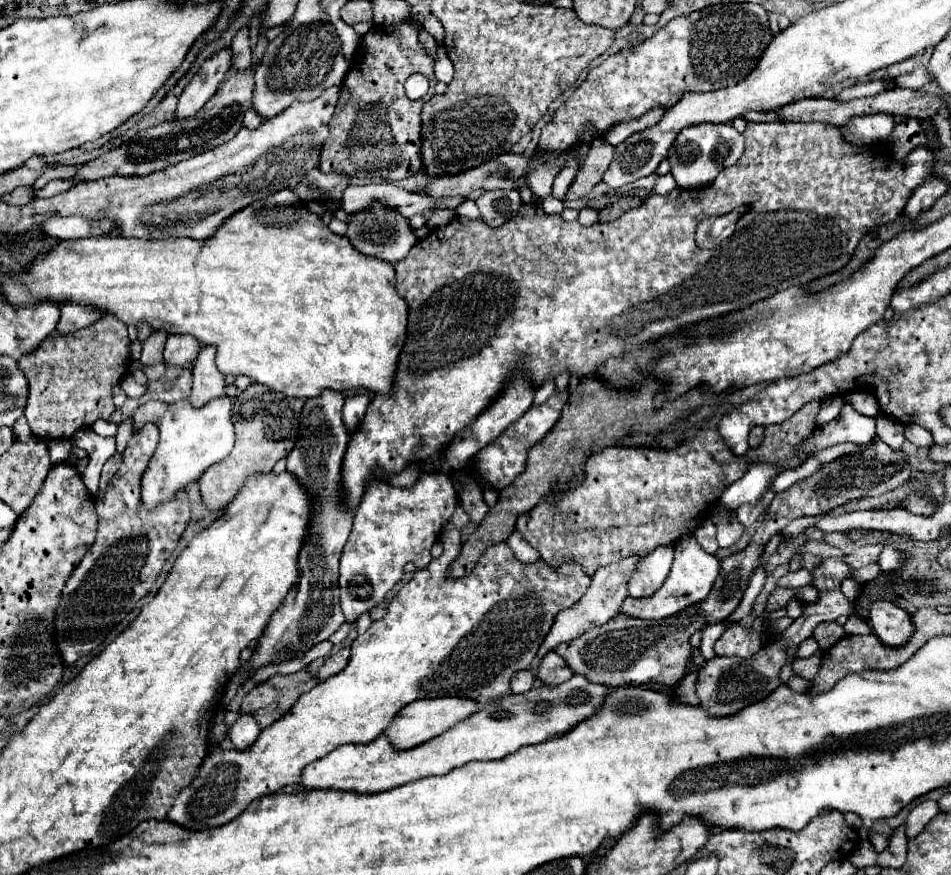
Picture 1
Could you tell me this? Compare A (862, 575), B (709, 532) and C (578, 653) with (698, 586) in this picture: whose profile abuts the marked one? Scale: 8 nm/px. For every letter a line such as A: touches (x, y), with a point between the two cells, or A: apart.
A: apart
B: touches (701, 545)
C: touches (680, 610)

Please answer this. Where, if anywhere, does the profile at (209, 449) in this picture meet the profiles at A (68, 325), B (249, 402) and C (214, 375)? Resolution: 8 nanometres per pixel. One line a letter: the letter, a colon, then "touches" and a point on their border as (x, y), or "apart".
A: apart
B: touches (233, 445)
C: touches (205, 403)

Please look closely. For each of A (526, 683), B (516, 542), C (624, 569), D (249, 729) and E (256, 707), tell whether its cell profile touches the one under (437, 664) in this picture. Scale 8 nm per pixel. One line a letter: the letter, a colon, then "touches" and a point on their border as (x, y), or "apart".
A: touches (514, 674)
B: touches (518, 558)
C: touches (557, 614)
D: touches (248, 746)
E: touches (290, 708)

